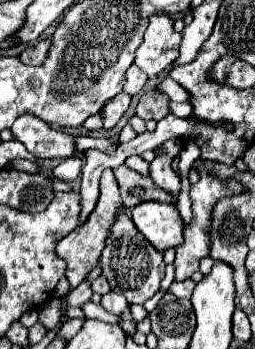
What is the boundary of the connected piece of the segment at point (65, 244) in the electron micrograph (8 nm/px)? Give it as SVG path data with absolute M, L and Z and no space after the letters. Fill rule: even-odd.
M106 170L102 174L102 178L100 178L100 198L98 198L96 210L92 210L92 214L88 216L88 222L84 222L80 228L72 230L68 236L64 236L58 242L58 248L56 248L56 254L60 258L64 258L66 264L68 264L66 278L70 282L70 288L76 288L88 276L88 272L96 266L96 262L98 262L98 258L100 258L100 254L104 250L104 242L108 240L112 222L116 222L116 216L118 216L120 208L124 208L124 204L122 204L122 198L120 198L120 190L118 190L114 172Z

